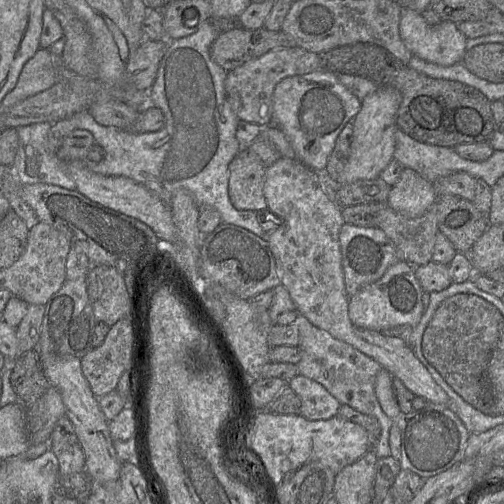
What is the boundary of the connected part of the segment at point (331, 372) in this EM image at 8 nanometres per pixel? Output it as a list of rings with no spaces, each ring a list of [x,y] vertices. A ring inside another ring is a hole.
[[[299,312],[294,324],[299,331],[297,347],[301,358],[296,364],[299,375],[320,383],[340,404],[348,405],[362,414],[376,418],[380,425],[380,435],[376,446],[370,450],[373,450],[377,459],[390,456],[389,433],[393,420],[384,413],[374,392],[376,374],[383,367],[358,349],[314,326]]]

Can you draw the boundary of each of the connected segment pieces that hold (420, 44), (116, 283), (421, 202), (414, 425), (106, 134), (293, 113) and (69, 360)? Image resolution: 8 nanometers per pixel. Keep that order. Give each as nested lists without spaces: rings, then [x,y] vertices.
[[[402,10],[400,37],[413,55],[439,66],[461,62],[467,37],[451,21],[429,25],[421,13]]]
[[[94,265],[86,276],[87,294],[96,322],[103,322],[109,327],[133,311],[133,301],[126,288],[123,277],[112,266]]]
[[[411,168],[401,171],[398,182],[391,187],[388,205],[408,218],[422,216],[435,202],[433,184]]]
[[[426,401],[421,410],[400,413],[396,419],[401,435],[400,465],[427,479],[446,471],[465,458],[470,432],[459,417],[448,407]]]
[[[207,21],[191,35],[164,41],[167,46],[159,63],[155,81],[147,92],[149,104],[159,108],[164,115],[165,124],[160,130],[135,134],[127,130],[103,126],[97,123],[87,110],[78,111],[71,118],[75,129],[89,131],[93,135],[95,143],[105,151],[104,159],[97,164],[86,159],[83,161],[92,172],[103,176],[130,178],[157,194],[169,207],[176,191],[187,190],[197,206],[208,205],[215,208],[221,215],[221,222],[242,227],[267,240],[266,233],[258,223],[256,212],[237,210],[229,198],[228,167],[241,150],[236,137],[240,119],[226,98],[225,79],[228,71],[218,65],[210,53],[211,45],[221,32]]]
[[[317,70],[282,79],[273,93],[273,122],[290,142],[296,159],[314,171],[326,169],[336,139],[361,109],[361,100],[341,84],[337,73]]]
[[[39,354],[42,368],[50,386],[61,394],[65,416],[74,426],[79,444],[84,453],[85,472],[98,483],[111,483],[119,479],[122,461],[118,458],[109,432],[109,421],[99,407],[80,365],[80,359],[71,355]]]

